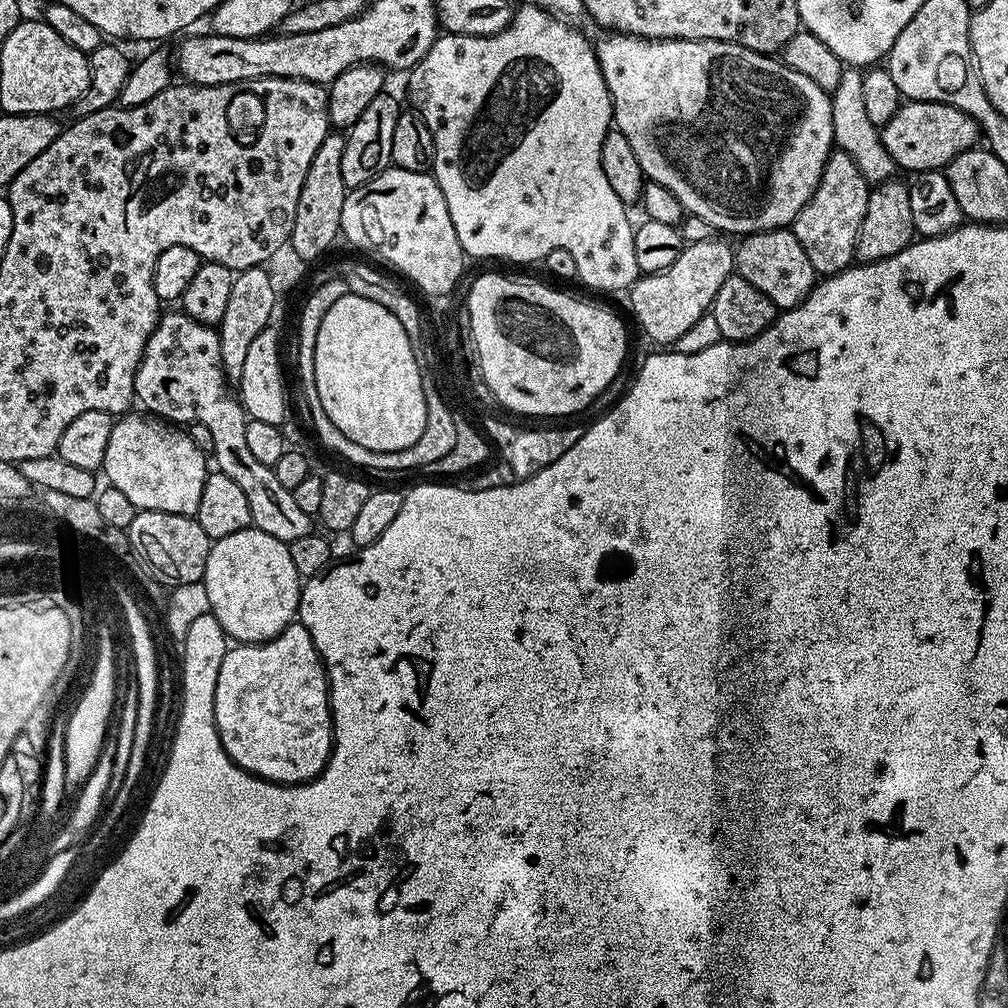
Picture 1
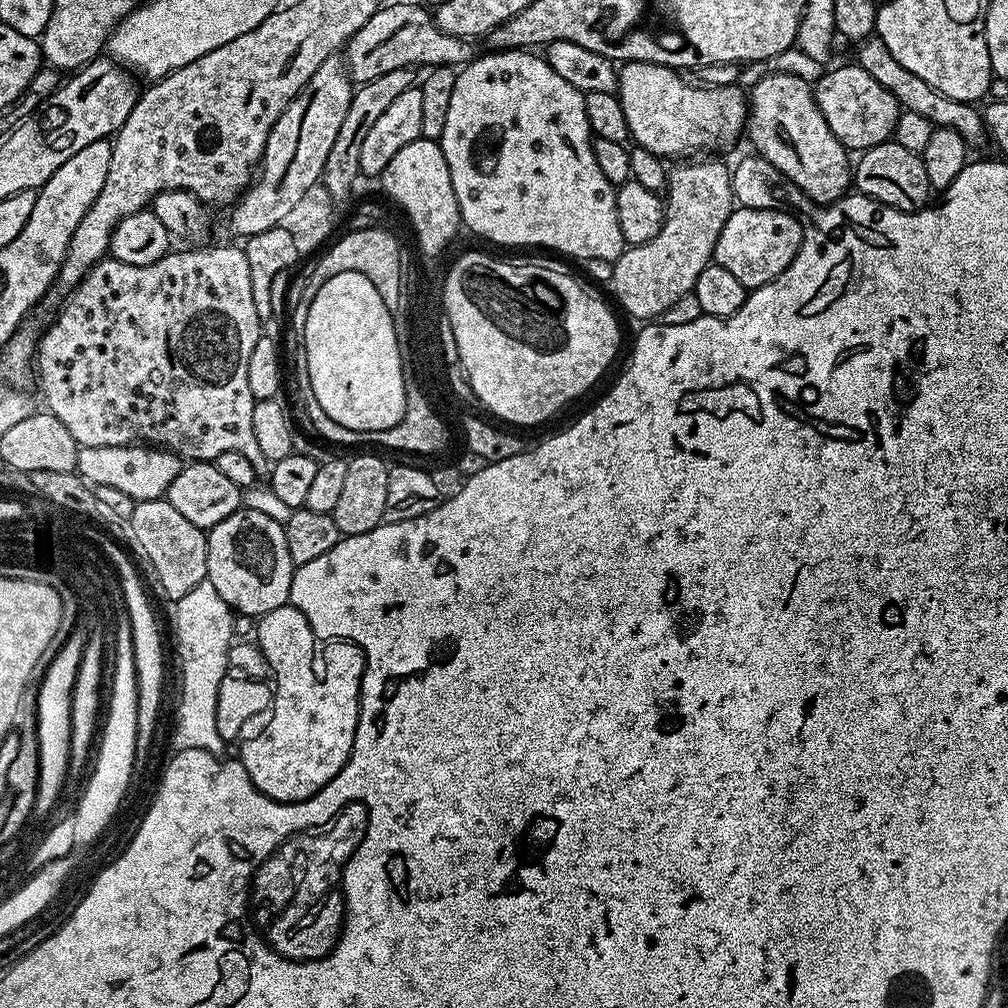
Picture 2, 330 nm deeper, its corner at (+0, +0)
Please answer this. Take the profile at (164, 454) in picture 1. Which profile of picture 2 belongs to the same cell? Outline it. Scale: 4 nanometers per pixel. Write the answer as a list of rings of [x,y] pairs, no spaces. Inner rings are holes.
[[[133,442],[122,446],[94,446],[80,448],[75,471],[89,485],[115,486],[122,494],[130,494],[134,501],[159,500],[167,493],[170,482],[178,478],[182,467],[181,457],[159,446],[141,446]]]

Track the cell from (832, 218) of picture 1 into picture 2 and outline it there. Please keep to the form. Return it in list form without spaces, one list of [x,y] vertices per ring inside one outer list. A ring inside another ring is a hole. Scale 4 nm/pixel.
[[[770,72],[750,89],[750,115],[746,122],[747,135],[752,135],[756,147],[753,149],[805,192],[813,205],[832,204],[849,191],[854,180],[850,160],[848,164],[849,149],[826,126],[811,83],[794,74]]]

